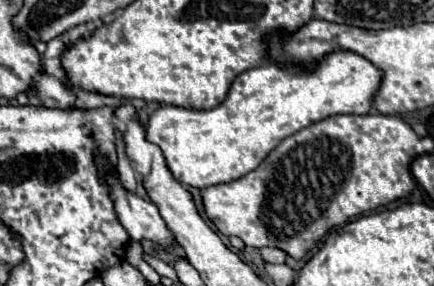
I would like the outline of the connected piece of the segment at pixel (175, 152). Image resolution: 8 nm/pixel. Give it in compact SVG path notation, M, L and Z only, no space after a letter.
M337 49L315 63L315 71L287 63L265 63L241 73L227 99L209 111L161 105L149 119L147 137L165 153L177 181L205 189L229 183L257 169L261 161L289 135L337 113L367 115L381 87L381 69L359 53Z

